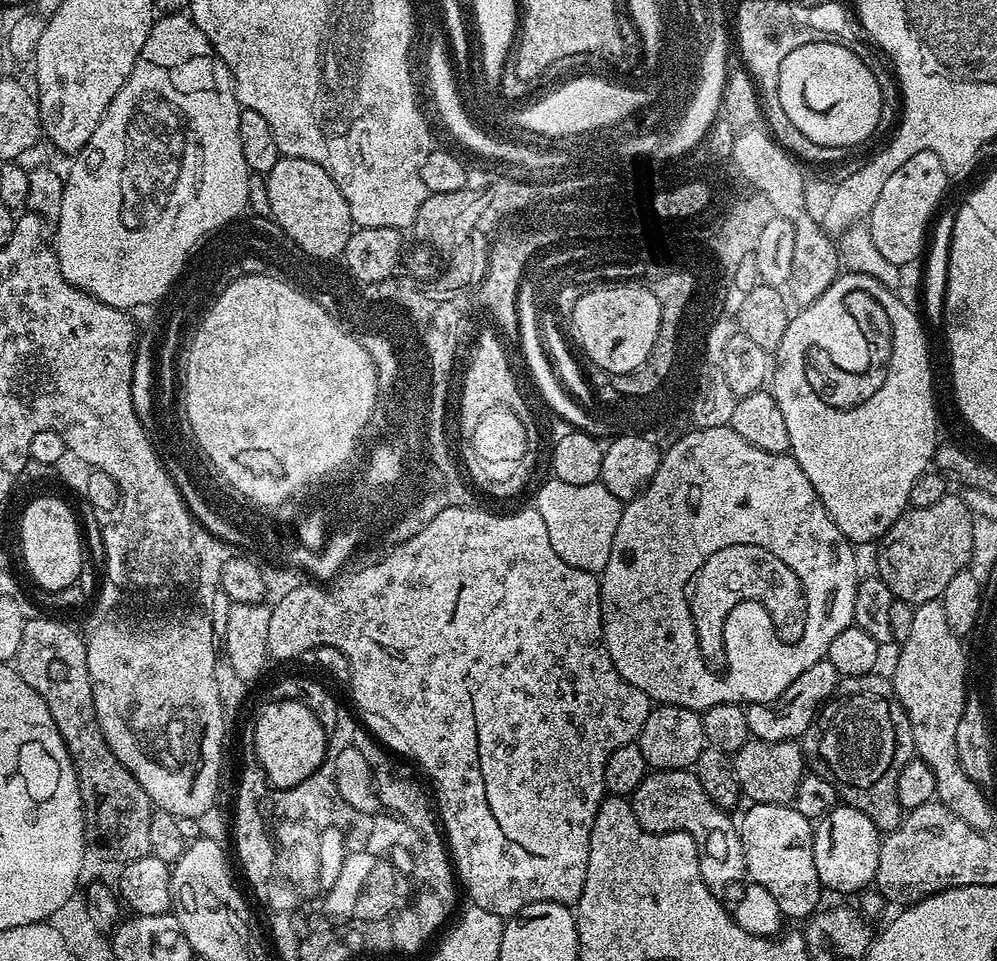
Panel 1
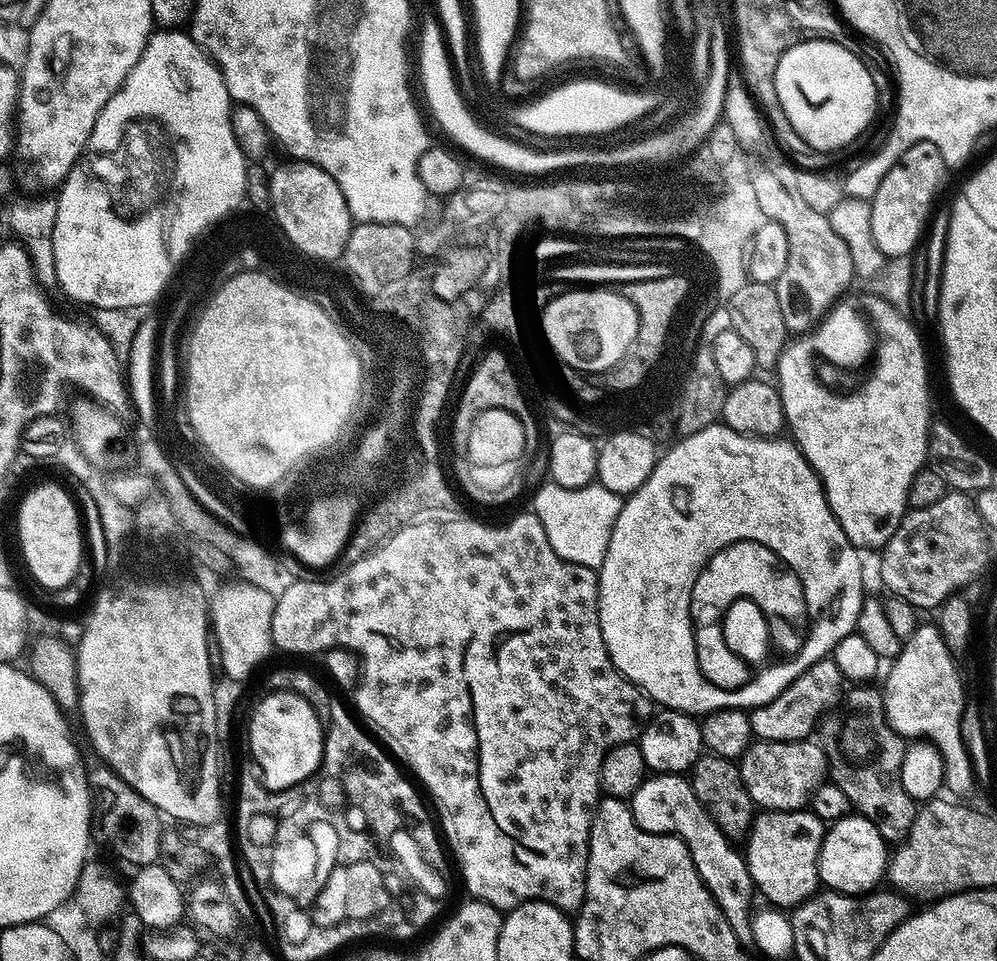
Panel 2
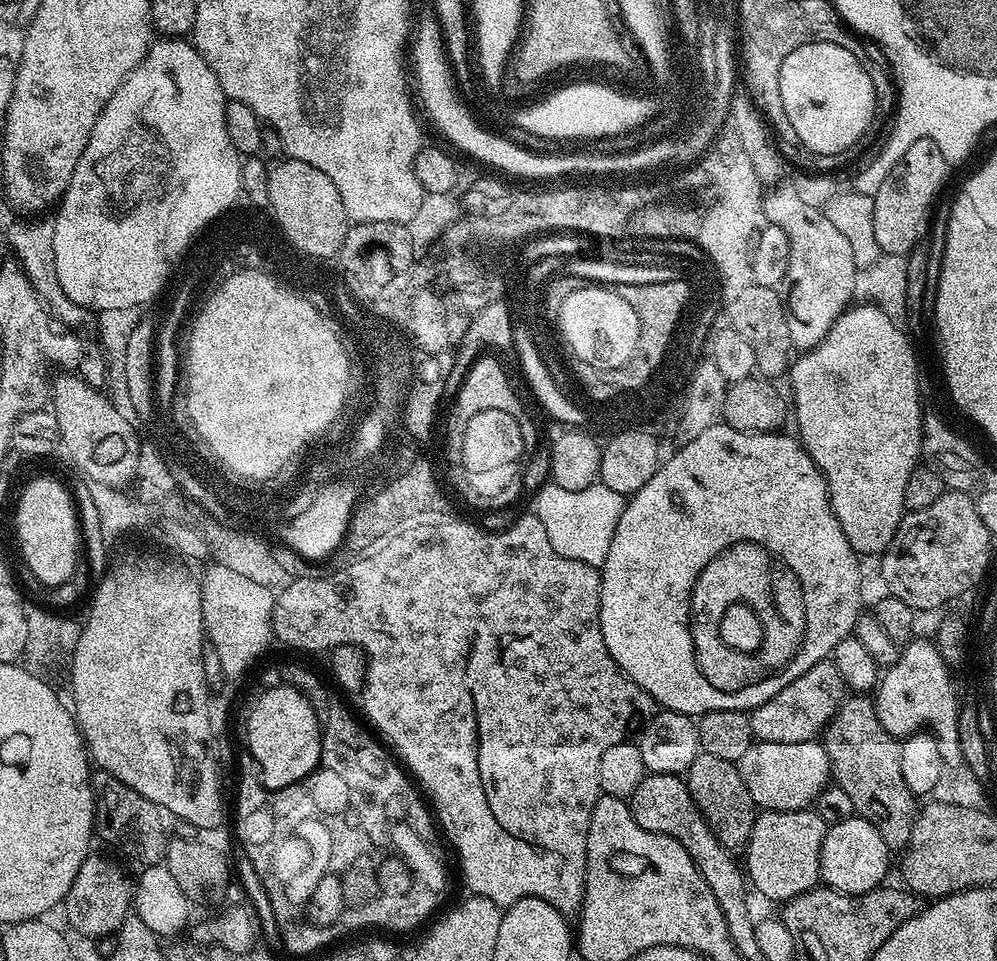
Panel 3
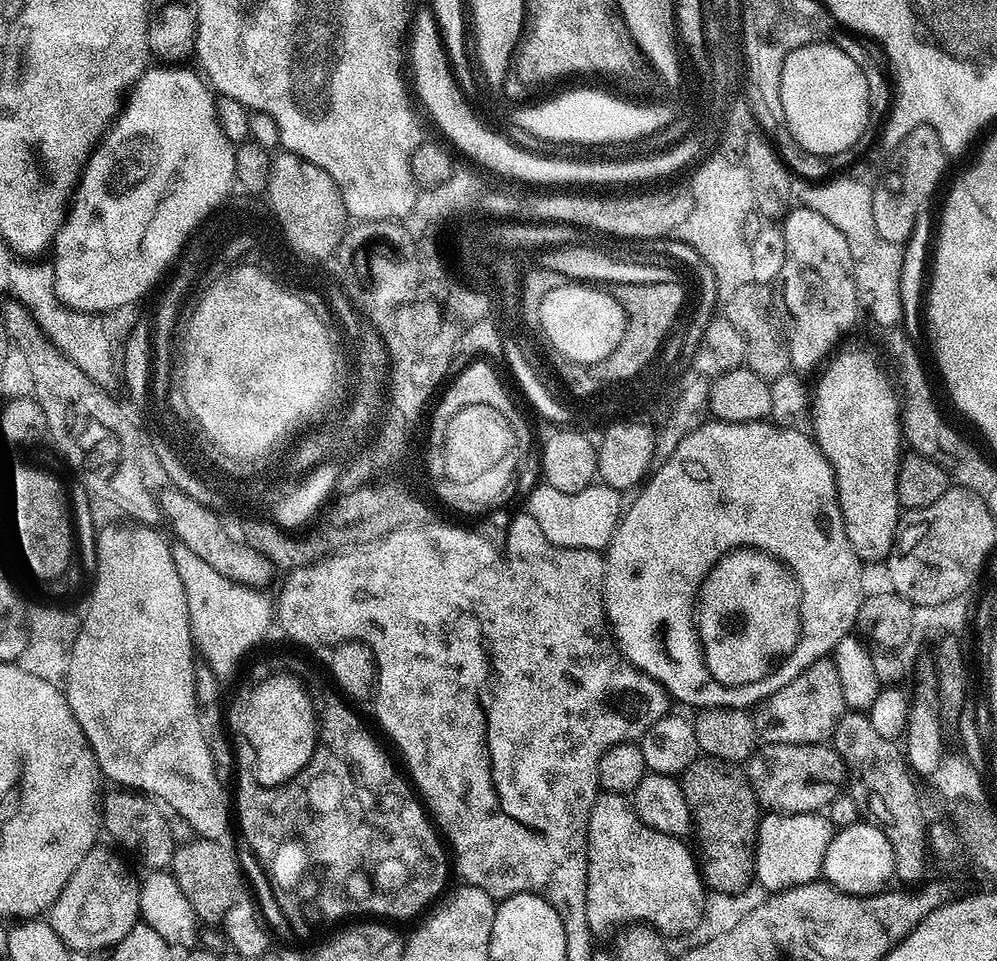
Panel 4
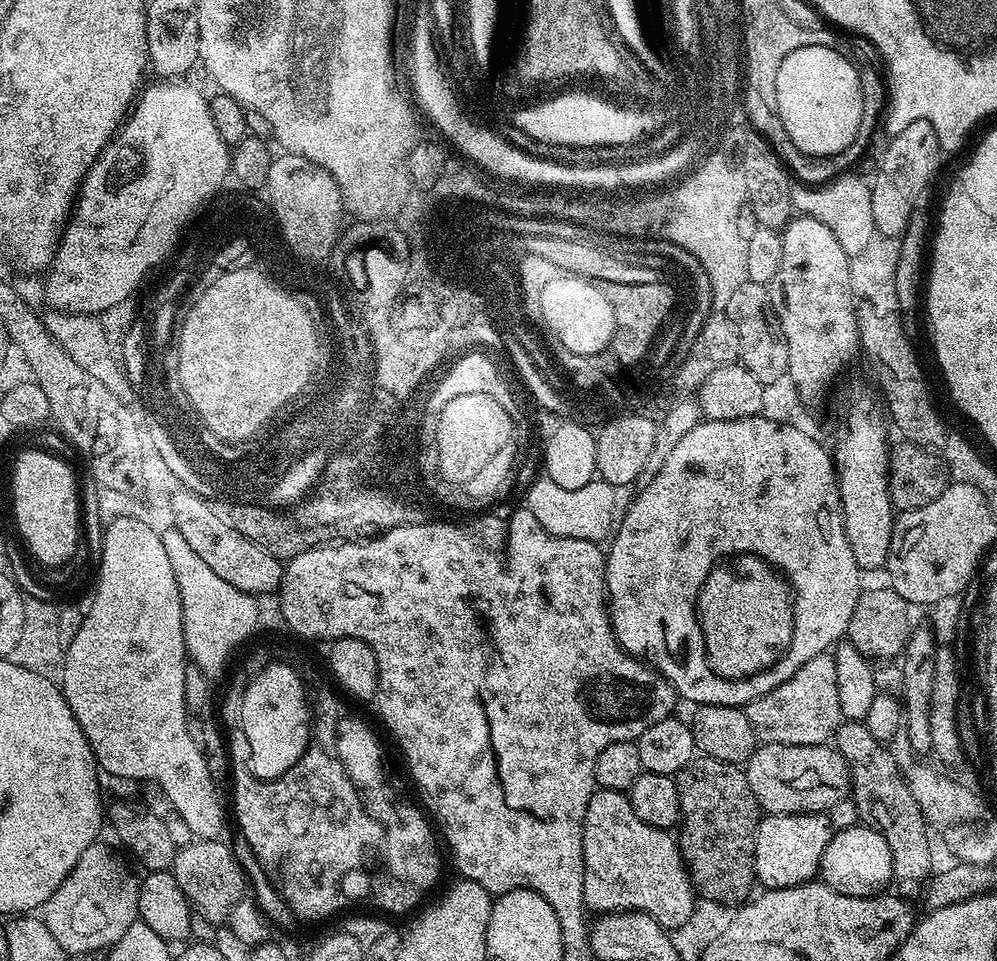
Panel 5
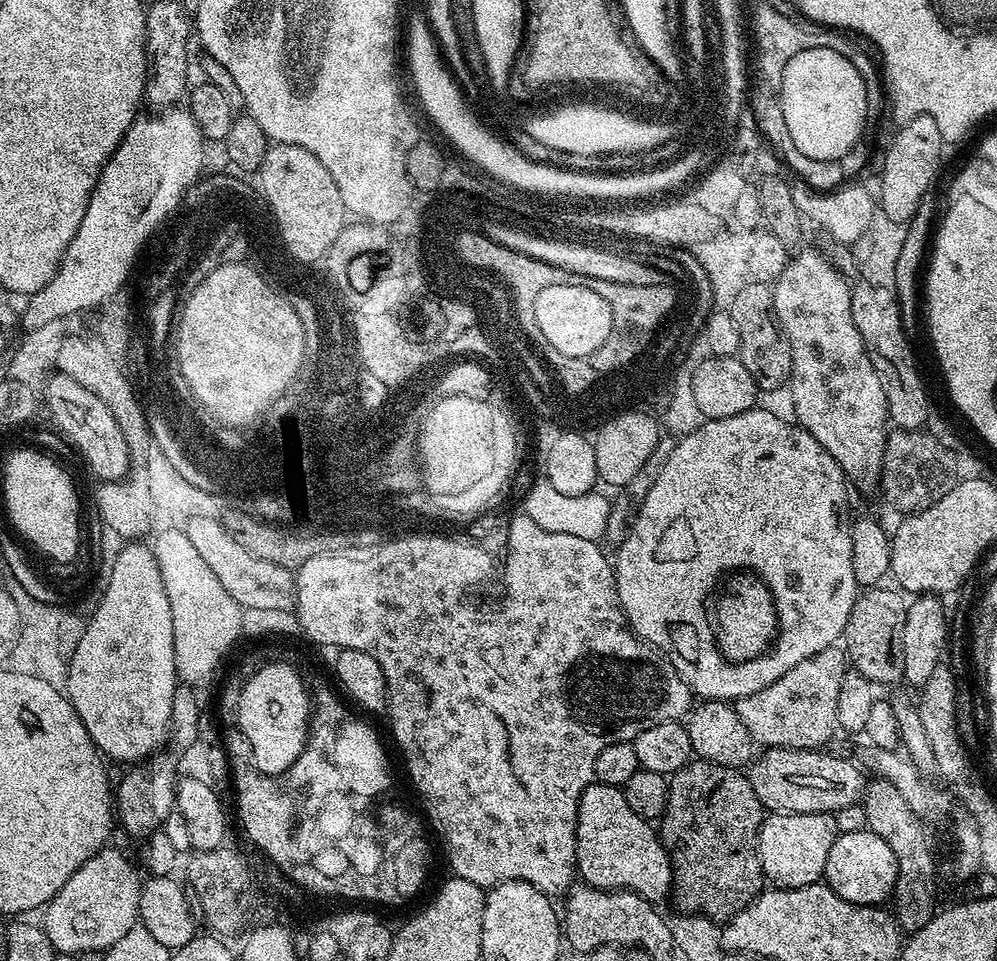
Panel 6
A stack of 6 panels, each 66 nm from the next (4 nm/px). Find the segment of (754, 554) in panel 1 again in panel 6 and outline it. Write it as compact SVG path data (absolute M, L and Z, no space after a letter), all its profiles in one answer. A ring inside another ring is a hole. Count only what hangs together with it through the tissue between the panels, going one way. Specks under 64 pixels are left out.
M733 565L727 574L720 571L716 579L712 580L711 587L704 592L704 616L714 634L717 659L723 665L744 668L748 664L755 664L764 657L776 639L776 604L761 578L762 574L752 565Z

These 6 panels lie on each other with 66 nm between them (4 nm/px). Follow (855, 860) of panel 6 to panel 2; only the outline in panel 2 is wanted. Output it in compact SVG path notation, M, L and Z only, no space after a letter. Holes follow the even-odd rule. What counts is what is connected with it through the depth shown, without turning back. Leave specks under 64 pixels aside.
M859 814L842 817L824 833L818 862L820 884L825 889L842 892L846 896L871 893L879 885L876 883L885 879L890 859L888 847L882 834L878 834L875 820L868 820Z

